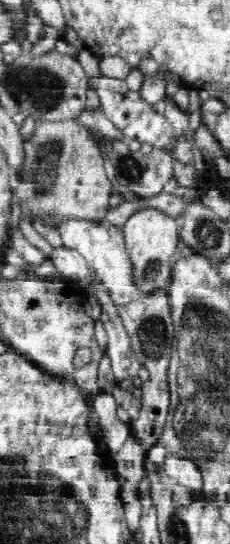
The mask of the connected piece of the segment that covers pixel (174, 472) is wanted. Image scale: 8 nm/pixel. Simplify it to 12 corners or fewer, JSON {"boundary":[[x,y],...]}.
{"boundary":[[168,453],[164,469],[174,483],[201,495],[195,461]]}

